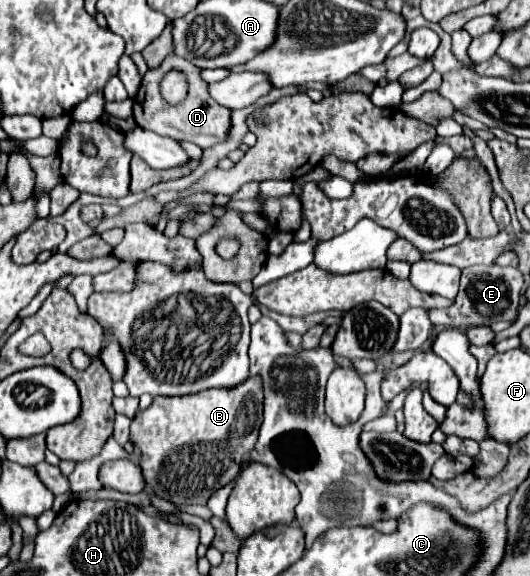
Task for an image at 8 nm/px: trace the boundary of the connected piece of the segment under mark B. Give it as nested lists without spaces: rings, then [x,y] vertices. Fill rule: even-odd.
[[[258,376],[248,378],[246,384],[242,382],[242,386],[236,386],[234,390],[212,388],[186,398],[154,398],[130,424],[130,442],[142,454],[138,466],[152,492],[172,504],[204,506],[216,490],[230,484],[258,440],[262,398]],[[196,450],[200,454],[216,456],[196,456]]]

